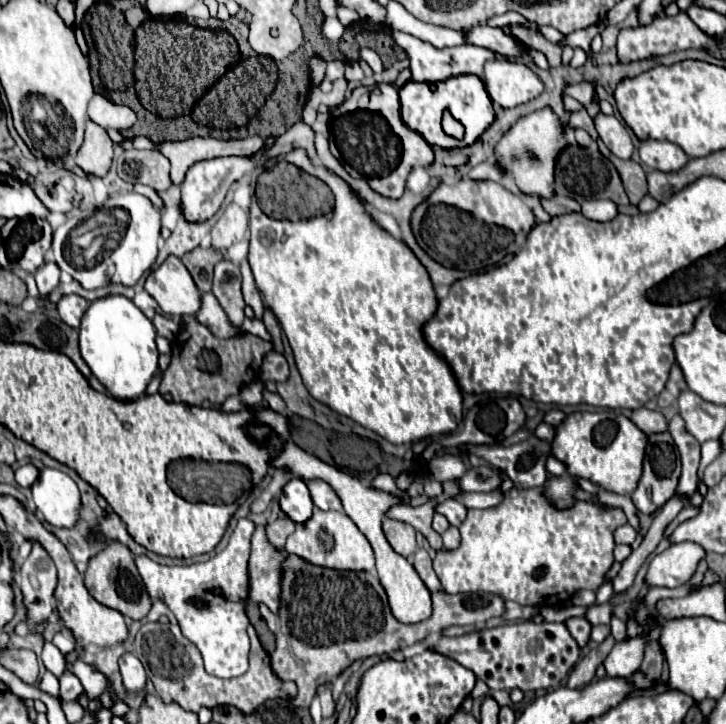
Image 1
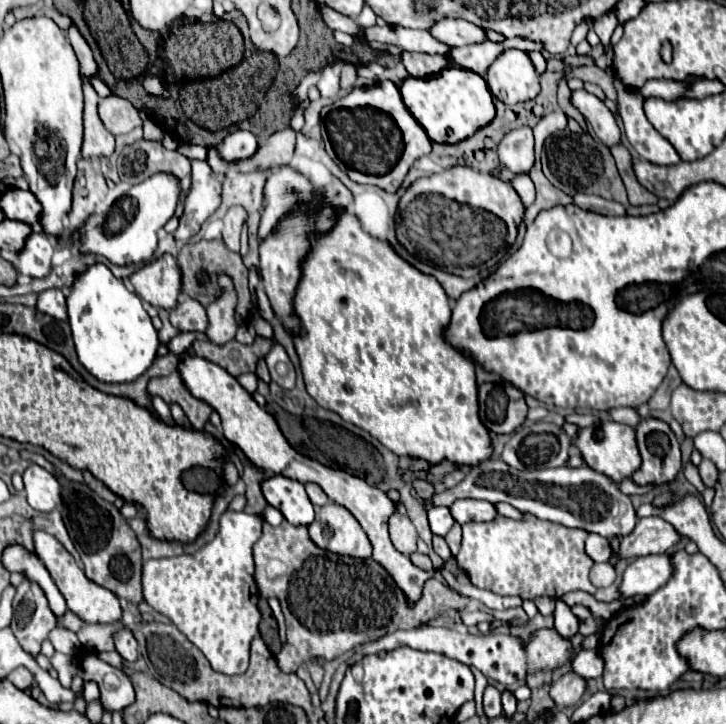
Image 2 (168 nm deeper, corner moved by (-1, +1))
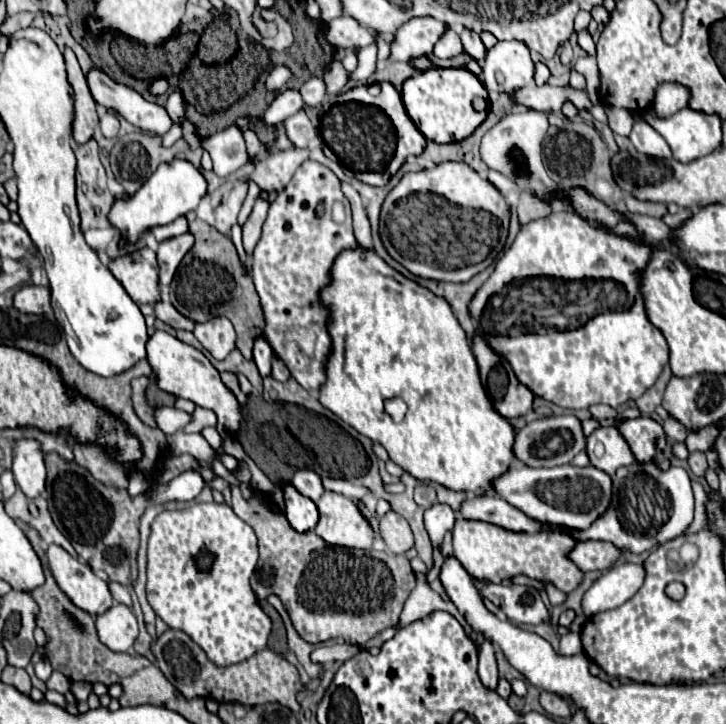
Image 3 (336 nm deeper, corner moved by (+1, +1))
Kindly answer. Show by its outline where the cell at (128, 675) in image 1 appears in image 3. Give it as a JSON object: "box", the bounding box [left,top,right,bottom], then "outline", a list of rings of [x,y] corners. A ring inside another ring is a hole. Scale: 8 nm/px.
{"box":[95,603,137,651],"outline":[[[113,603],[105,613],[95,617],[99,639],[111,651],[129,651],[137,639],[137,619],[131,607],[123,603]]]}

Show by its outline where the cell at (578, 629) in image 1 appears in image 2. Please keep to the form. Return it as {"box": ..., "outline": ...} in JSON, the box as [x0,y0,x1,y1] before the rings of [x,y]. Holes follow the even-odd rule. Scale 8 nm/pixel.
{"box":[555,599,579,637],"outline":[[[557,599],[557,607],[555,607],[555,629],[563,637],[573,637],[579,633],[579,619],[571,613],[569,605],[563,603],[561,599]]]}

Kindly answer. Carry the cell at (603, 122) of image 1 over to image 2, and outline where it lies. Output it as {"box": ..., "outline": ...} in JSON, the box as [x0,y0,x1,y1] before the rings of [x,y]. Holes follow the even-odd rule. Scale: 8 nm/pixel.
{"box":[573,89,621,145],"outline":[[[579,89],[573,93],[573,105],[583,113],[595,135],[607,145],[619,145],[621,143],[621,131],[615,121],[615,115],[609,111],[609,107],[597,99],[595,95],[587,93],[585,89]]]}

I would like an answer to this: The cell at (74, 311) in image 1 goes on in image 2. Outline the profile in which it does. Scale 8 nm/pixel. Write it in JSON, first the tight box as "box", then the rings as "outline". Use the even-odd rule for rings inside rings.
{"box":[37,289,67,321],"outline":[[[47,289],[39,295],[37,309],[51,315],[53,319],[67,321],[67,297],[61,289]]]}

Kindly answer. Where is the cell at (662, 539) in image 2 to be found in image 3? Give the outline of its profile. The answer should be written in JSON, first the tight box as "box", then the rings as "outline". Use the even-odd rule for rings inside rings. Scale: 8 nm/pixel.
{"box":[569,541,621,571],"outline":[[[577,541],[575,547],[569,551],[569,559],[581,569],[581,571],[605,571],[609,565],[613,565],[619,559],[621,551],[613,547],[611,543],[601,541]]]}

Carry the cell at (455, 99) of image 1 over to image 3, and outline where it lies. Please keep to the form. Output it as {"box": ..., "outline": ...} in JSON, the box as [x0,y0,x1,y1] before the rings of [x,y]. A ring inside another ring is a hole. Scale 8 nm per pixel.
{"box":[401,69,487,143],"outline":[[[427,69],[409,77],[401,91],[405,109],[419,131],[435,143],[453,143],[469,137],[487,117],[487,111],[477,111],[473,99],[487,99],[481,81],[467,69]]]}

